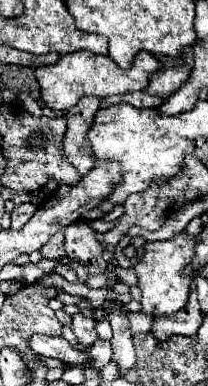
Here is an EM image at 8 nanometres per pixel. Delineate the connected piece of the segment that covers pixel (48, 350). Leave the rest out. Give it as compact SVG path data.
M32 335L28 347L38 355L54 357L68 363L76 363L76 359L80 359L82 355L82 351L70 347L70 343L64 337L52 337L52 335Z

